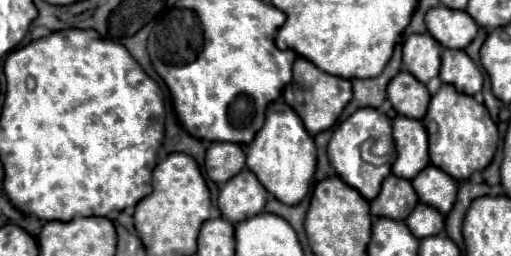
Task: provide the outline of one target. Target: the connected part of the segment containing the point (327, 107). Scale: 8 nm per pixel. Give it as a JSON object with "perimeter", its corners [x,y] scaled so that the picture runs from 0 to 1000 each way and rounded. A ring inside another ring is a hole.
{"perimeter":[[[583,223],[575,238],[575,301],[571,301],[571,324],[556,355],[556,395],[587,449],[607,527],[646,504],[685,387],[689,387],[689,332],[681,309],[626,277],[618,254],[611,254],[595,223]]]}

